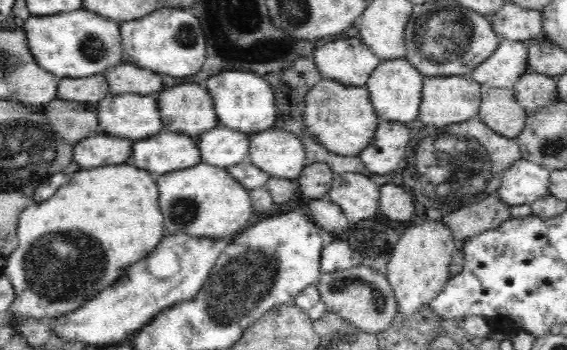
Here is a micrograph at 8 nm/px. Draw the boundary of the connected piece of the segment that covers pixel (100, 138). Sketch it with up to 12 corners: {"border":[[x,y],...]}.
{"border":[[93,134],[75,143],[85,168],[131,164],[125,138]]}

